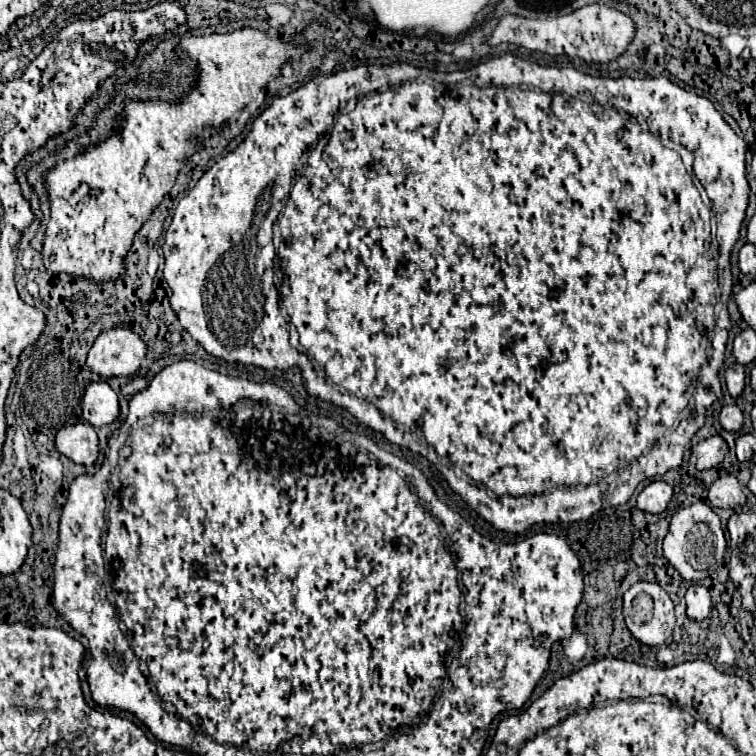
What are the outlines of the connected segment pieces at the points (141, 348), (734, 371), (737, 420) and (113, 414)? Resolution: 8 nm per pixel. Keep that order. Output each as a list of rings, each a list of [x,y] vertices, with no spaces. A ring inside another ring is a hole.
[[[130,328],[100,332],[88,352],[88,368],[102,378],[132,376],[146,356],[146,344]]]
[[[732,364],[730,368],[726,368],[724,378],[726,378],[726,386],[728,386],[730,396],[736,398],[744,390],[744,378],[746,378],[744,366],[742,364]]]
[[[728,404],[722,408],[720,412],[720,424],[724,426],[724,430],[730,430],[730,432],[738,432],[742,428],[742,412],[736,404]]]
[[[96,380],[86,386],[82,398],[82,412],[92,426],[112,424],[118,418],[118,410],[118,396],[106,380]]]

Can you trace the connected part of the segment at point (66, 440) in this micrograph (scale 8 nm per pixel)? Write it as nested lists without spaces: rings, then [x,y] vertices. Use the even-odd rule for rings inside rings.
[[[90,424],[64,426],[56,434],[56,450],[76,464],[90,466],[98,458],[98,436]]]

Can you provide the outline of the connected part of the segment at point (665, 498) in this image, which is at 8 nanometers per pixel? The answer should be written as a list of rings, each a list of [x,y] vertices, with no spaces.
[[[652,482],[648,486],[644,486],[644,490],[638,496],[638,508],[642,512],[650,512],[650,514],[660,514],[668,508],[668,502],[672,498],[672,488],[666,482]]]

